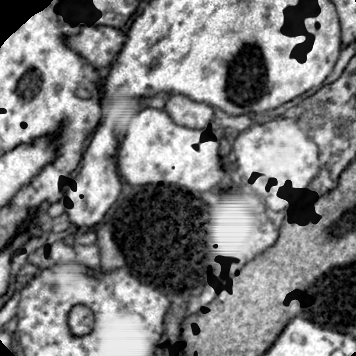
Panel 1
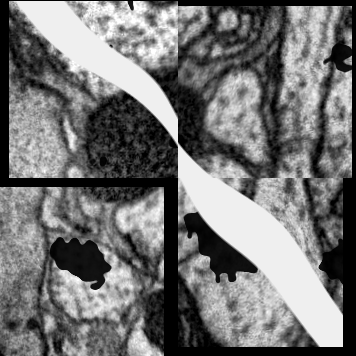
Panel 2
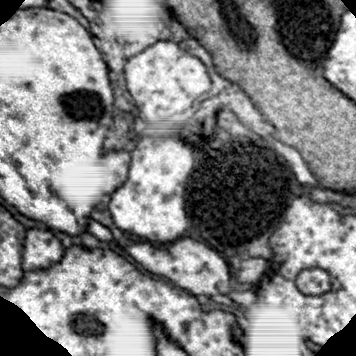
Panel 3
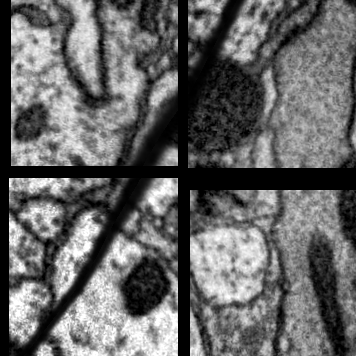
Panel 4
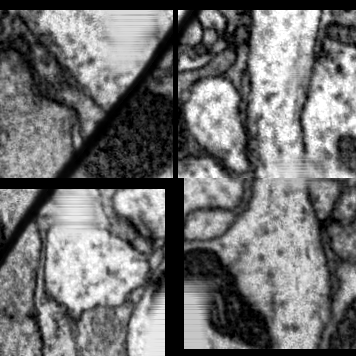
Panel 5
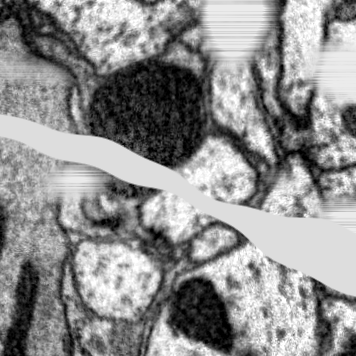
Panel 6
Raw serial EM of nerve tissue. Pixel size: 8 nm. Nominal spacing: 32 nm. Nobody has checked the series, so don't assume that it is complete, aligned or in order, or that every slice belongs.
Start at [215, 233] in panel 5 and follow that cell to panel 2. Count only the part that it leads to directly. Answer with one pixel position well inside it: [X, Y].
[182, 244]

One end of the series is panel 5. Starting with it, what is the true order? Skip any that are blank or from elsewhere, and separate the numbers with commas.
5, 2, 6, 1, 4, 3

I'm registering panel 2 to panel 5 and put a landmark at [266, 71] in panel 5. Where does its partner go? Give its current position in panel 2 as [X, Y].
[293, 61]

